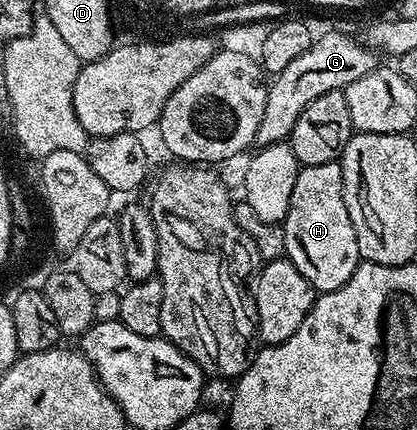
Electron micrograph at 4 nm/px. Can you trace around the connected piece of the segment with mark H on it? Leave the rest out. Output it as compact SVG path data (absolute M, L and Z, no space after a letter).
M340 162L311 165L298 170L295 189L291 189L291 205L285 214L283 226L284 258L293 263L299 273L303 273L314 292L339 289L362 262L355 225L351 225L351 213L347 213Z

